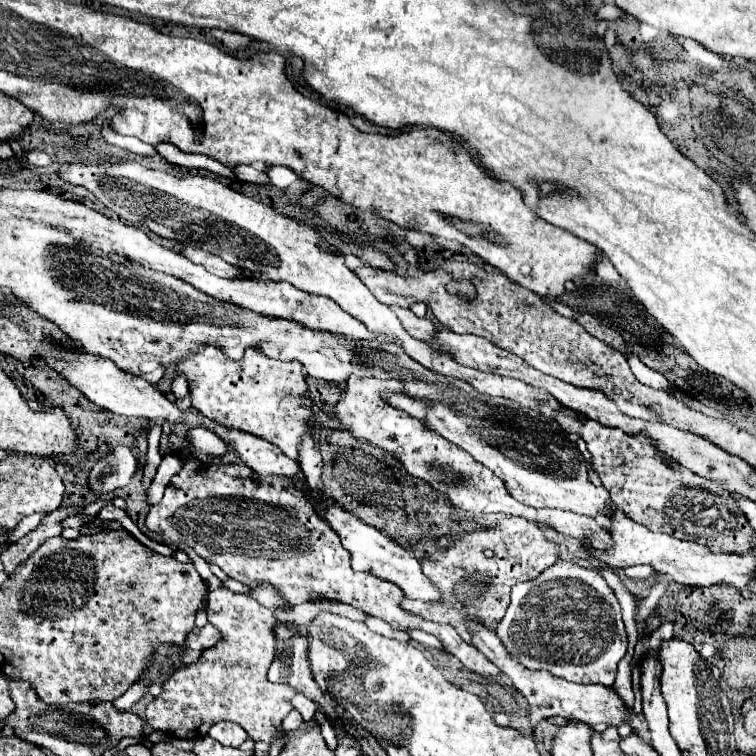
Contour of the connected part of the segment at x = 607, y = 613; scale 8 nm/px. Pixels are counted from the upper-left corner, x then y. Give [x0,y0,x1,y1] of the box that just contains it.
[495,562,627,686]

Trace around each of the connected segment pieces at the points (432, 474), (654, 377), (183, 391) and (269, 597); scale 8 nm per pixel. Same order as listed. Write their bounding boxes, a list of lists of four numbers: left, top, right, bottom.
[[333,376,611,548],[629,354,677,392],[171,372,189,398],[249,584,291,610]]

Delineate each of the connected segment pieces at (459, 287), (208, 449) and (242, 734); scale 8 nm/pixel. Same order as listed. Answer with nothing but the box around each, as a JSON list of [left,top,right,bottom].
[[447,280,475,300],[187,428,227,456],[209,722,247,746]]

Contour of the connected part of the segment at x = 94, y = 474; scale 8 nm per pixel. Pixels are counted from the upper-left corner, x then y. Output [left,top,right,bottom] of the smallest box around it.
[89,446,137,498]

